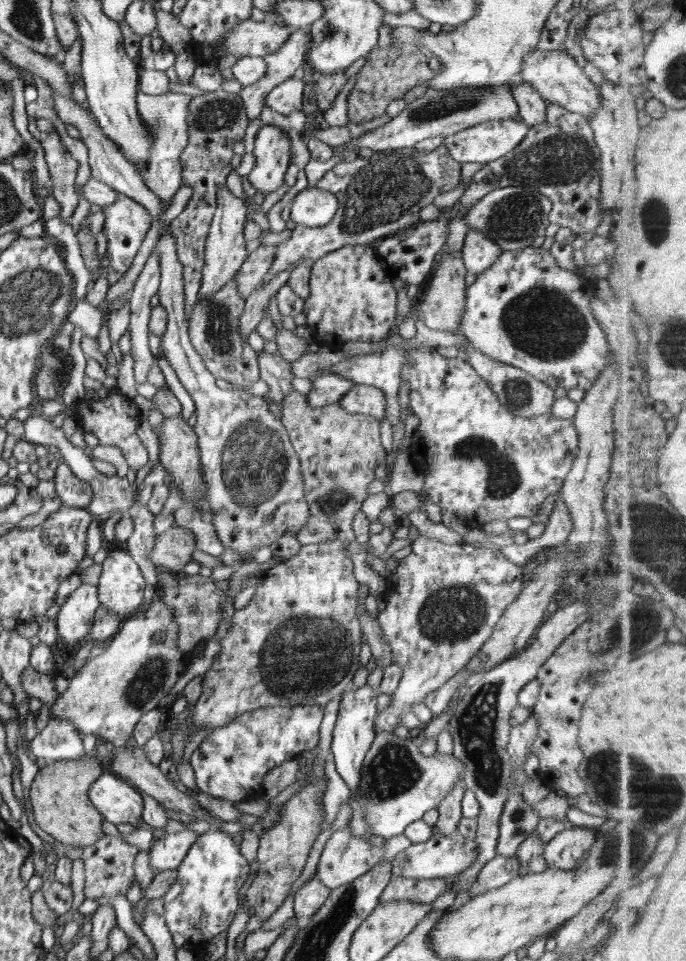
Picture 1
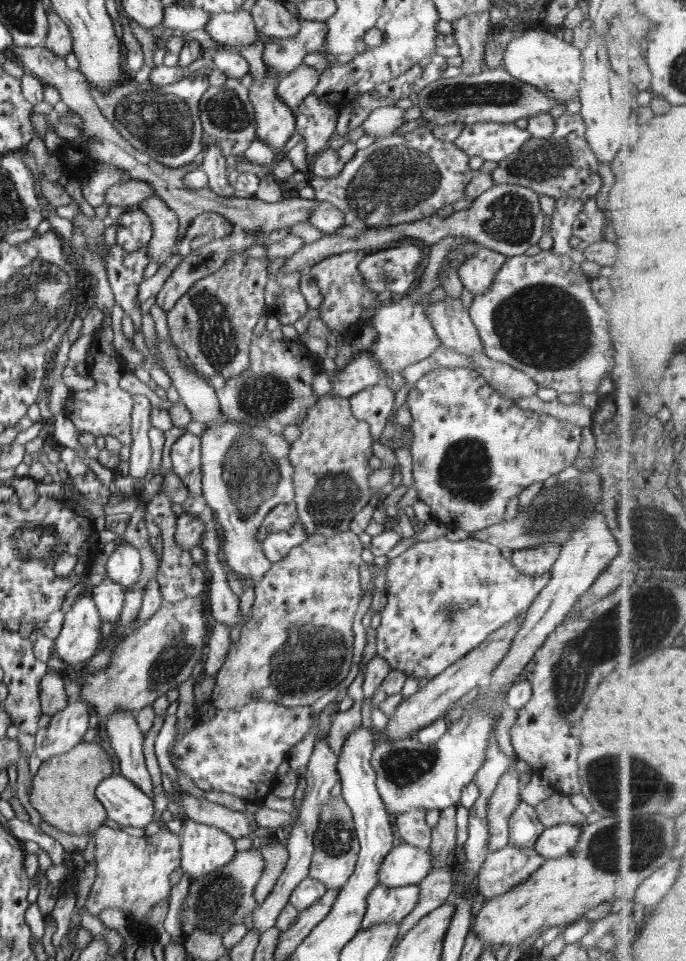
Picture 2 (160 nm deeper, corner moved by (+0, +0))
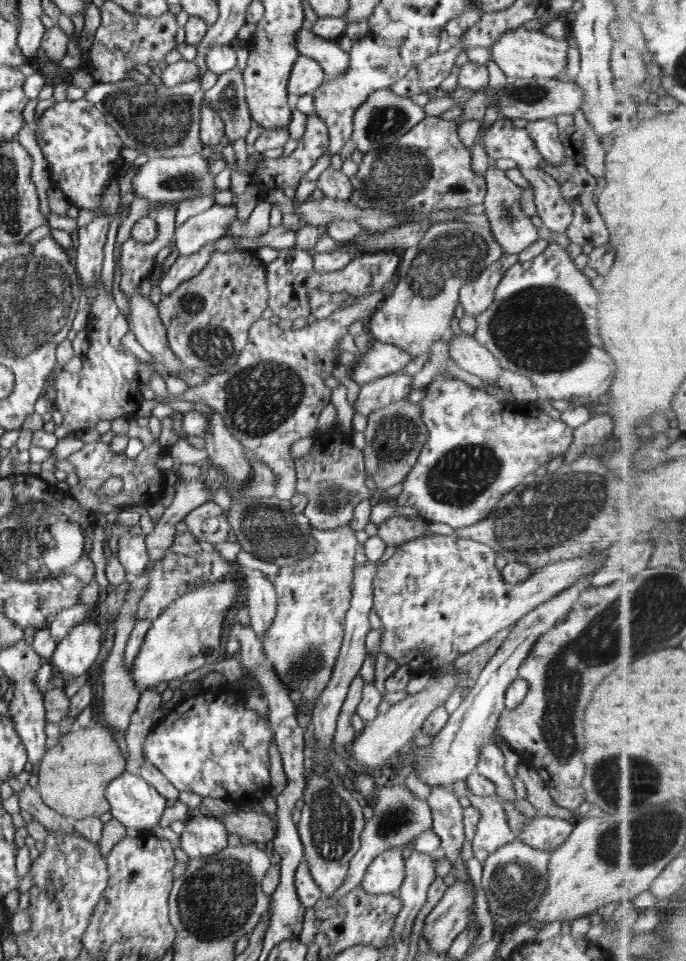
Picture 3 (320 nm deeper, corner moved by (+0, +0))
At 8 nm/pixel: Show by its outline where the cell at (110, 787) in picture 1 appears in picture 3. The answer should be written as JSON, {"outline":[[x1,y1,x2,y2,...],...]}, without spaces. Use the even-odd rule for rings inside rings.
{"outline":[[124,772,112,780,104,791,110,804,112,817,126,828,152,829,158,823,166,807,166,798,159,794,140,776]]}

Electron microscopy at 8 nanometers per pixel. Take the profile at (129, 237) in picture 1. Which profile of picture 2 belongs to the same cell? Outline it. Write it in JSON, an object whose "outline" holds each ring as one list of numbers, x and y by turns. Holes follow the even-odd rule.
{"outline":[[140,209,134,211,126,211,122,213,120,218,115,221,116,228,116,245,121,246,126,252,134,252,148,244,153,235,153,226,150,217]]}

